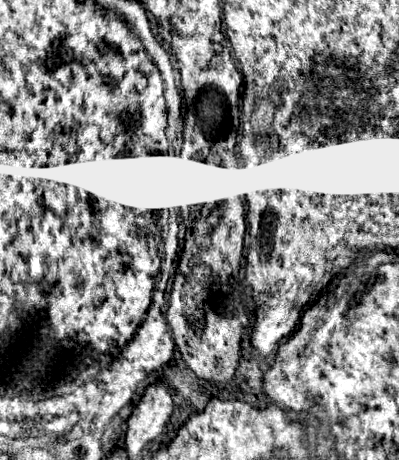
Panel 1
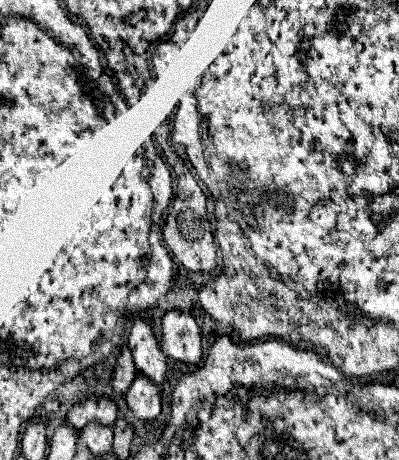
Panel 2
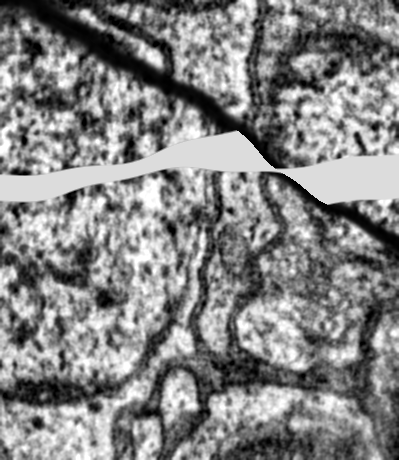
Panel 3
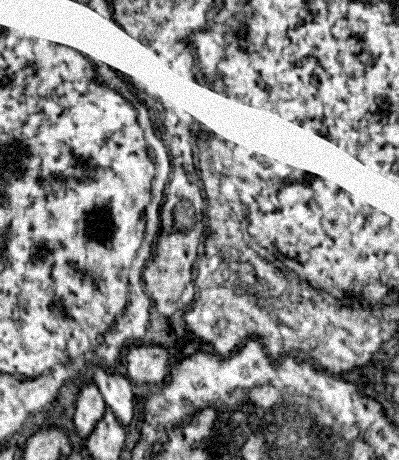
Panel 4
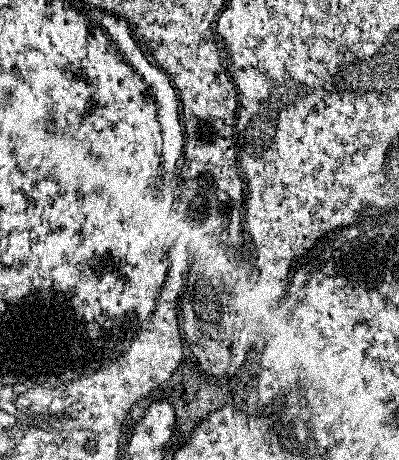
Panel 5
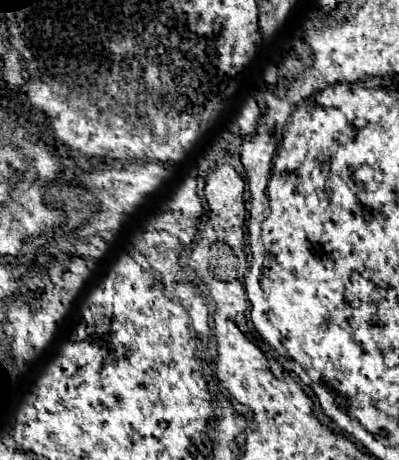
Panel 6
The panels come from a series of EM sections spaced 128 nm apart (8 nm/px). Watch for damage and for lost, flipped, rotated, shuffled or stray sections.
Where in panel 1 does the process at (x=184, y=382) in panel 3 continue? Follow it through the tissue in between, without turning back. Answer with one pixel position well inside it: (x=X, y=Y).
(x=147, y=422)

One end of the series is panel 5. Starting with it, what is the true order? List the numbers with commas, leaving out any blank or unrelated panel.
5, 1, 3, 6, 4, 2

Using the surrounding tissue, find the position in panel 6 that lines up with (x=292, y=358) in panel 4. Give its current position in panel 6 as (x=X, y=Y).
(x=144, y=179)

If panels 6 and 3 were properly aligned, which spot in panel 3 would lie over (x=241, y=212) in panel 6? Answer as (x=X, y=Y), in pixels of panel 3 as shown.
(x=205, y=278)

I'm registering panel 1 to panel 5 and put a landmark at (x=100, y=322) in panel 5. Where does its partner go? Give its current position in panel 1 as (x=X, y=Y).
(x=92, y=336)

